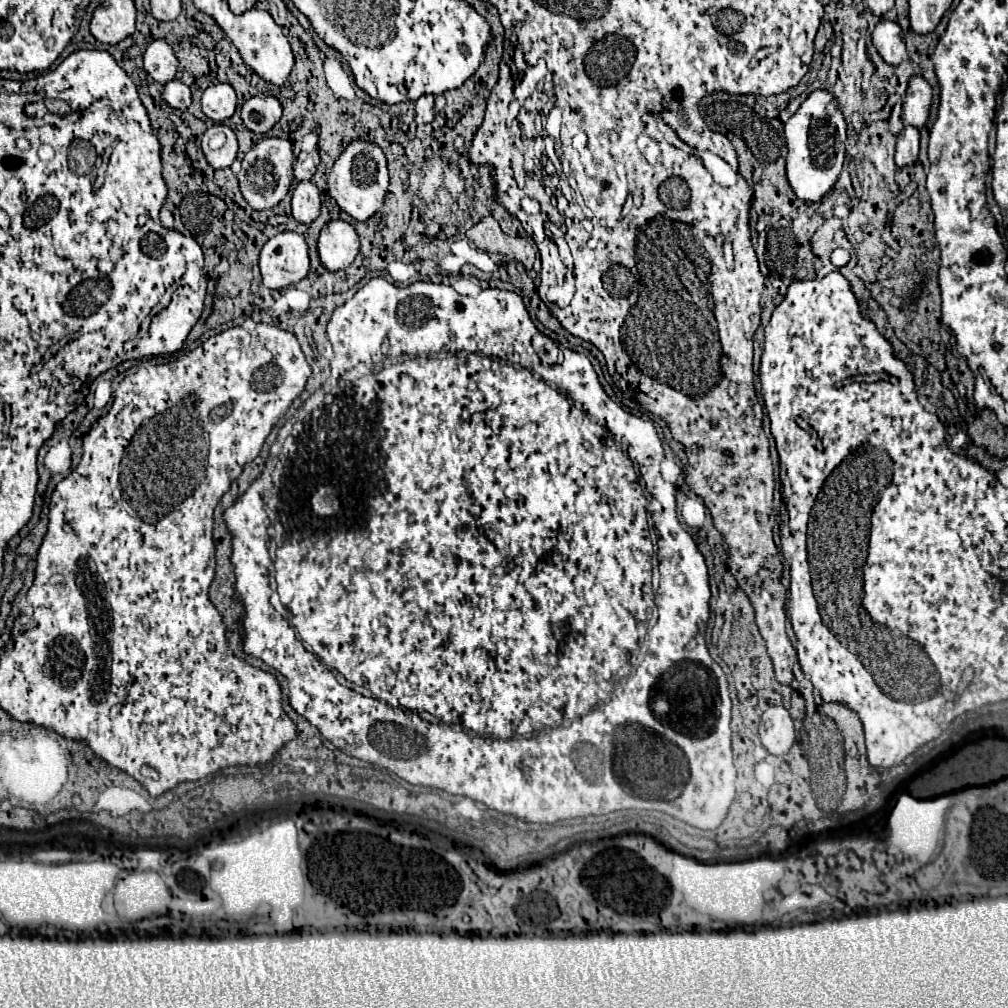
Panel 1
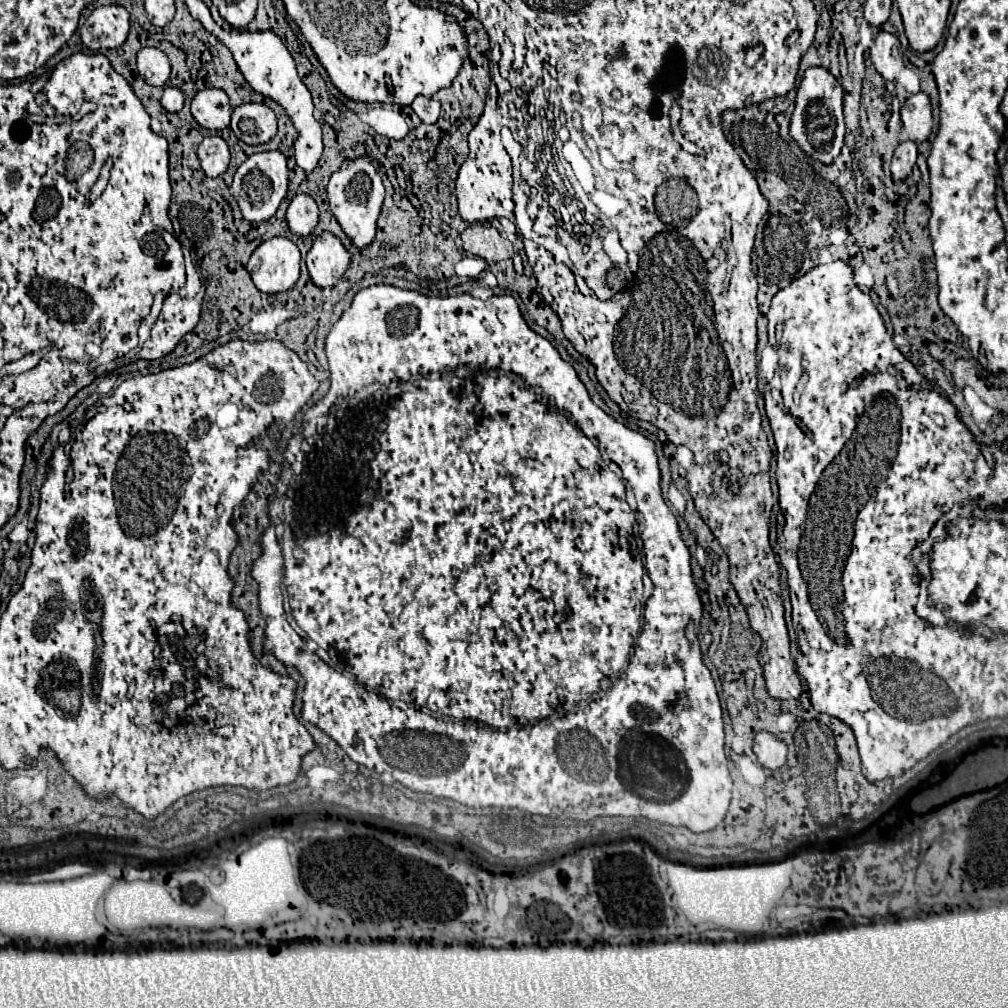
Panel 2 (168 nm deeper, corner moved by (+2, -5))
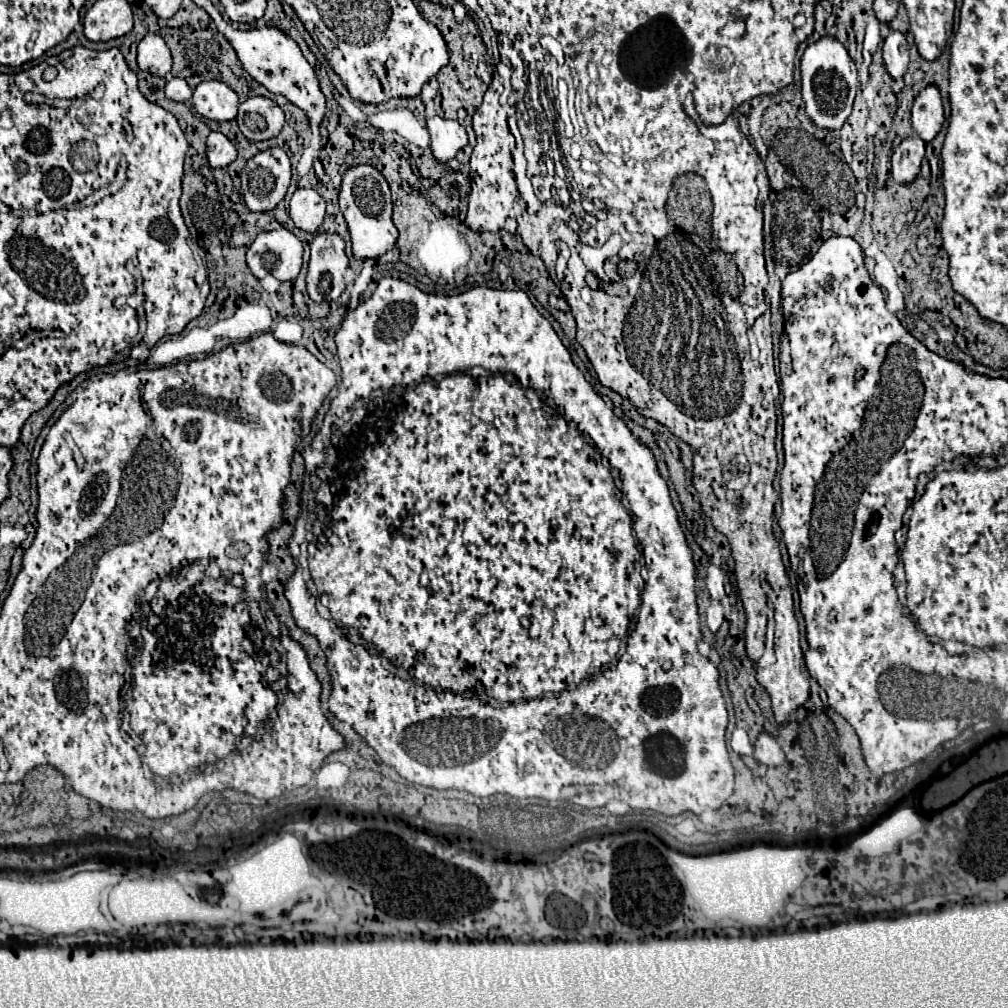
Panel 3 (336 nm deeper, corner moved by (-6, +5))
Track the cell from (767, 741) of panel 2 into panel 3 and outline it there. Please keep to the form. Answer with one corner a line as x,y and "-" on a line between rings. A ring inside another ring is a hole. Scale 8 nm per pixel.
760,733
756,743
754,743
754,757
758,763
770,765
770,767
778,767
786,761
786,755
782,751
782,747
778,745
778,741
770,735
770,733

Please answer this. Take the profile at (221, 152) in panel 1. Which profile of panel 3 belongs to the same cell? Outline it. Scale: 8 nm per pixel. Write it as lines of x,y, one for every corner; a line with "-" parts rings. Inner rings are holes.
212,131
208,135
208,161
210,161
210,167
228,167
234,159
236,159
236,147
234,143
218,133
218,131

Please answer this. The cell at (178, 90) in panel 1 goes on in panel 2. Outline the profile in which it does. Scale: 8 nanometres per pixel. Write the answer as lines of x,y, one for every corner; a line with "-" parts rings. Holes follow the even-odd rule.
166,87
164,89
164,95
162,95
162,107
170,113
178,113
184,105
184,95
180,89
174,89
174,87

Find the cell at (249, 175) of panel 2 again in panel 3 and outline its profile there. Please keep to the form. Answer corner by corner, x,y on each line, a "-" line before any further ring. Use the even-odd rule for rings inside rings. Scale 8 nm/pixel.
280,147
260,151
246,161
240,179
246,207
256,213
272,211
288,191
292,179
290,159

